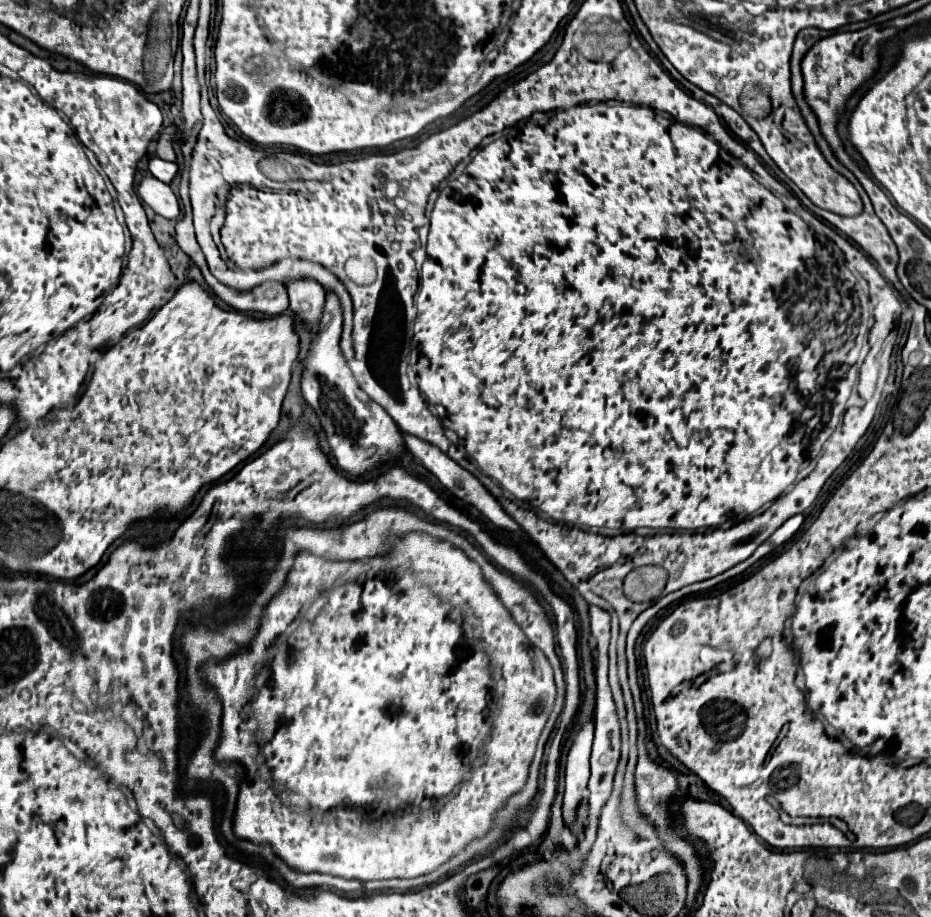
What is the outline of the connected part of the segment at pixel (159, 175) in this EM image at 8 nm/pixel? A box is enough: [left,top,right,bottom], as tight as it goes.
[149,158,177,184]

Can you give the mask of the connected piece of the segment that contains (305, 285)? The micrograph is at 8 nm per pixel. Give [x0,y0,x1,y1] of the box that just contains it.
[287,280,325,332]

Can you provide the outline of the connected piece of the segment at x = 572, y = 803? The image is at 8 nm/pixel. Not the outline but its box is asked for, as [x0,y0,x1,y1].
[563,722,593,826]

